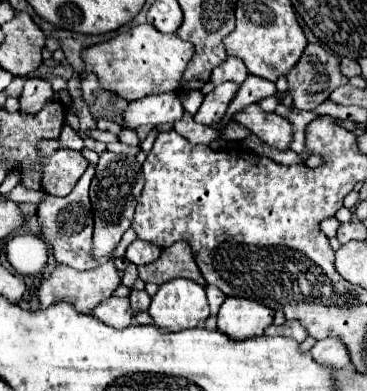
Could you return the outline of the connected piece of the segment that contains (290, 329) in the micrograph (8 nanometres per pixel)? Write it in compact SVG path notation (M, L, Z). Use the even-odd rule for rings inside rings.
M294 320L294 322L284 322L282 326L268 326L266 328L266 334L268 336L288 336L288 338L292 338L292 340L296 340L296 342L302 342L308 334L306 334L306 330L302 328L302 324L298 324L298 320Z

